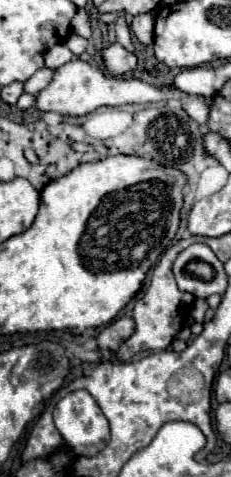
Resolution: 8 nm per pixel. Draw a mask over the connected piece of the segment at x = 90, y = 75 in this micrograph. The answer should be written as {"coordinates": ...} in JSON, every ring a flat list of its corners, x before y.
{"coordinates":[[71,60,63,64,61,68,55,70,53,80,49,82,47,88,43,88,37,96,37,110,41,112,59,112,59,114,69,114,69,116,83,116,89,114,101,106,123,106,123,104,147,104,147,102,159,102,159,100,179,100,183,110,193,118,195,122,205,122,207,120,207,106,201,106,201,96,185,94,173,86,151,86,141,80,129,78,129,80,119,80,119,78,109,78,105,76,99,68,89,66,83,60]]}

